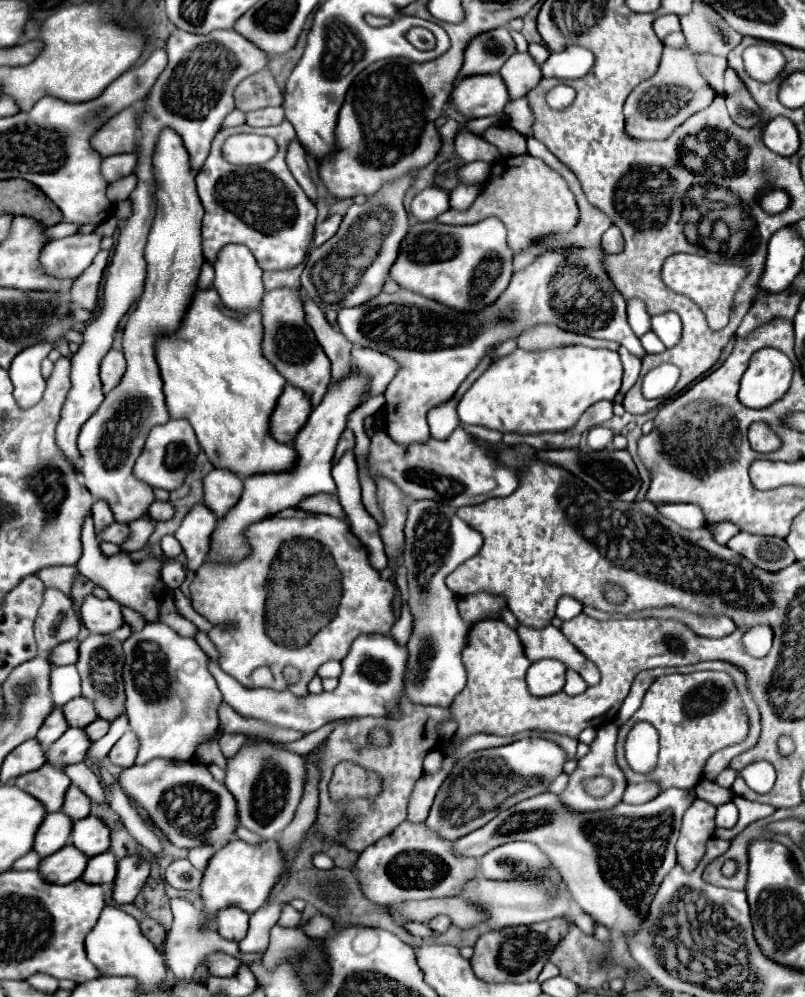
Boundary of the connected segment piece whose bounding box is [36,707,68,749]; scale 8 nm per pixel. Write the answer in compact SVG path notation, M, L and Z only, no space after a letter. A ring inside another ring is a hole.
M54 707L50 711L50 715L44 719L44 725L40 727L40 731L36 735L36 741L44 749L48 749L48 745L52 745L56 739L60 739L60 735L64 735L66 729L68 729L68 721L64 717L62 707Z

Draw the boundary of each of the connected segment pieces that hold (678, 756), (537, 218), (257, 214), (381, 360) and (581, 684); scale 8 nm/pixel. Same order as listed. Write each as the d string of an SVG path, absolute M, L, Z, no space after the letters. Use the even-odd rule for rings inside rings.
M702 671L690 675L664 675L652 683L642 701L642 707L620 727L616 741L616 763L624 771L628 783L654 781L660 783L660 791L670 787L694 789L702 779L708 757L724 747L744 741L748 727L750 725L742 697L728 673ZM638 721L652 723L660 735L660 759L656 771L650 775L634 773L630 767L626 767L624 759L624 741L628 729Z
M530 155L502 159L504 163L496 163L490 173L490 181L478 199L468 207L468 211L446 211L440 215L440 223L446 225L468 225L486 217L498 217L508 229L508 245L518 251L520 247L528 247L534 239L548 233L566 233L578 221L578 205L568 185L560 175L554 175L550 167L540 163Z
M282 121L276 127L262 127L262 129L254 129L250 125L226 127L216 133L210 155L202 171L196 175L198 197L206 211L202 221L202 239L204 239L202 247L204 247L204 257L210 265L214 265L218 251L228 243L246 245L264 271L286 271L304 263L308 245L314 237L314 223L318 211L286 167L284 161L286 149L288 143L294 139L296 133L290 121ZM234 133L272 135L280 151L276 159L260 167L228 165L220 155L220 147L224 139Z
M354 347L352 359L356 367L360 367L360 371L368 371L368 375L372 375L372 395L384 393L388 383L396 377L400 369L396 359L368 347Z
M568 669L568 687L564 687L562 691L564 693L568 693L568 695L578 695L578 693L582 693L582 691L586 691L586 681L576 673L576 671L572 671L572 669Z

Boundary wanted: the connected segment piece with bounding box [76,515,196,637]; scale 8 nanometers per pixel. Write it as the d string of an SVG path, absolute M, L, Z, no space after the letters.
M88 515L84 519L84 525L82 525L82 557L78 559L76 563L76 569L80 575L88 577L90 581L94 581L96 585L104 587L112 599L116 599L118 603L138 611L146 621L162 621L166 625L170 625L178 635L182 637L192 637L196 633L196 627L180 617L176 613L176 607L174 607L174 593L172 589L168 589L160 577L160 569L162 569L162 563L160 559L146 559L142 563L134 563L128 553L120 553L112 559L106 559L100 551L100 543L96 539L96 533L94 533L94 523L92 517Z

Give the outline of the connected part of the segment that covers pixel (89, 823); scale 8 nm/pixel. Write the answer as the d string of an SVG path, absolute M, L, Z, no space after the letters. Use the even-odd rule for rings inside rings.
M88 815L76 821L72 833L72 845L80 847L88 857L104 853L110 847L110 827L100 817Z

